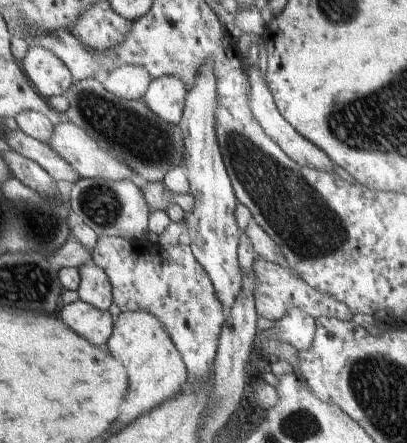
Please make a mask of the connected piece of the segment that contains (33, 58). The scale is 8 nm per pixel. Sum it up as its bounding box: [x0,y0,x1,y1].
[20,45,75,99]

